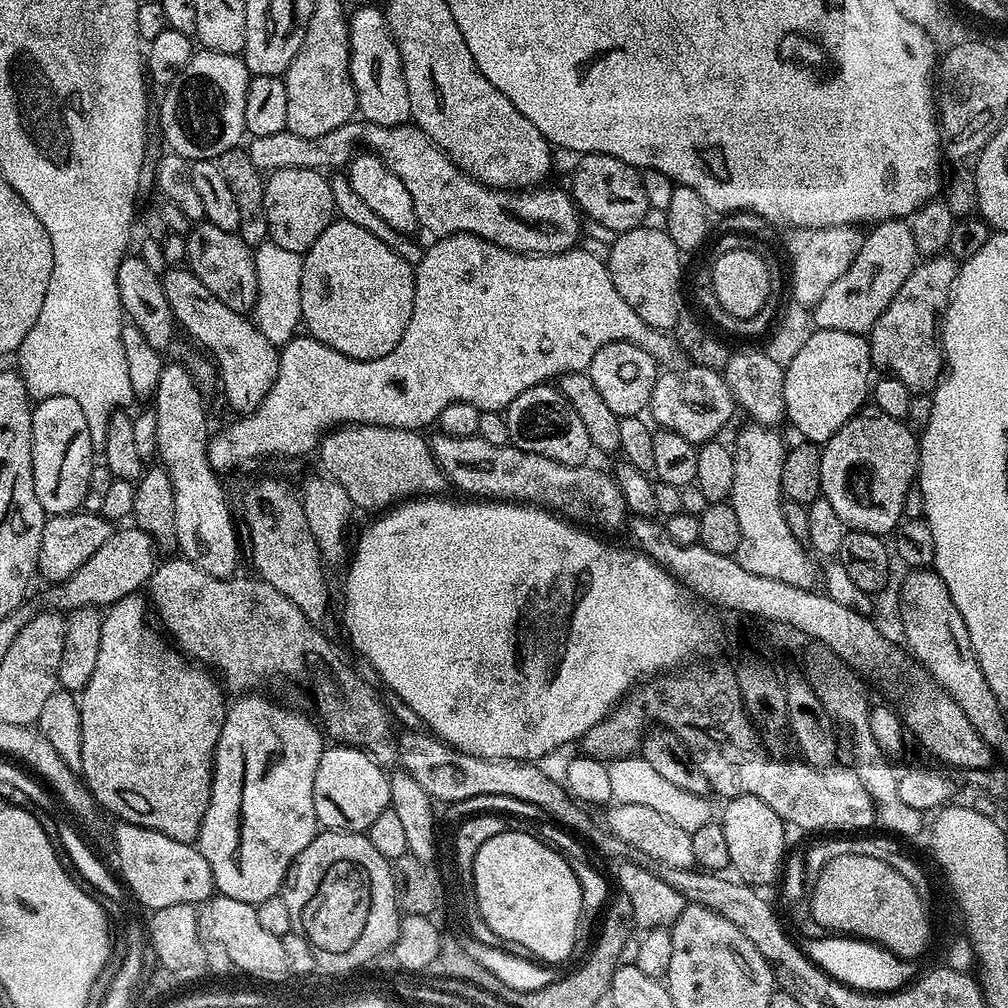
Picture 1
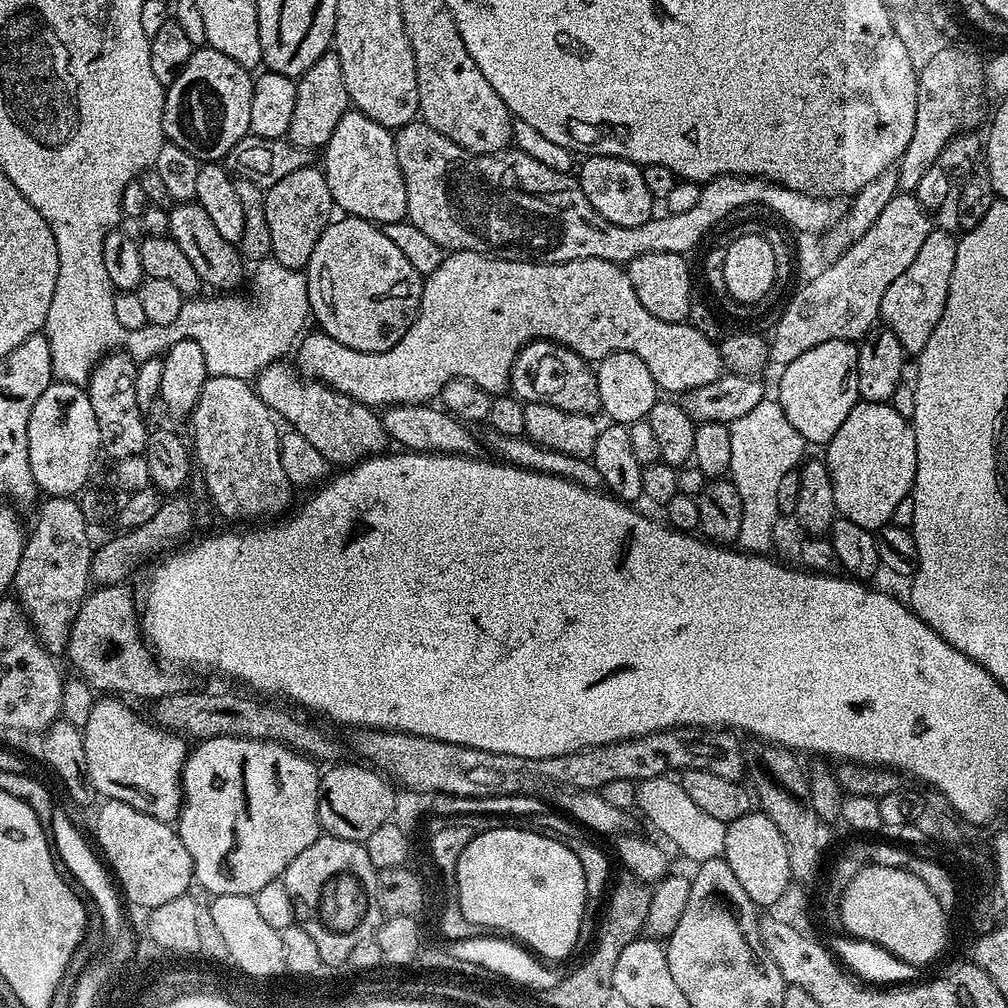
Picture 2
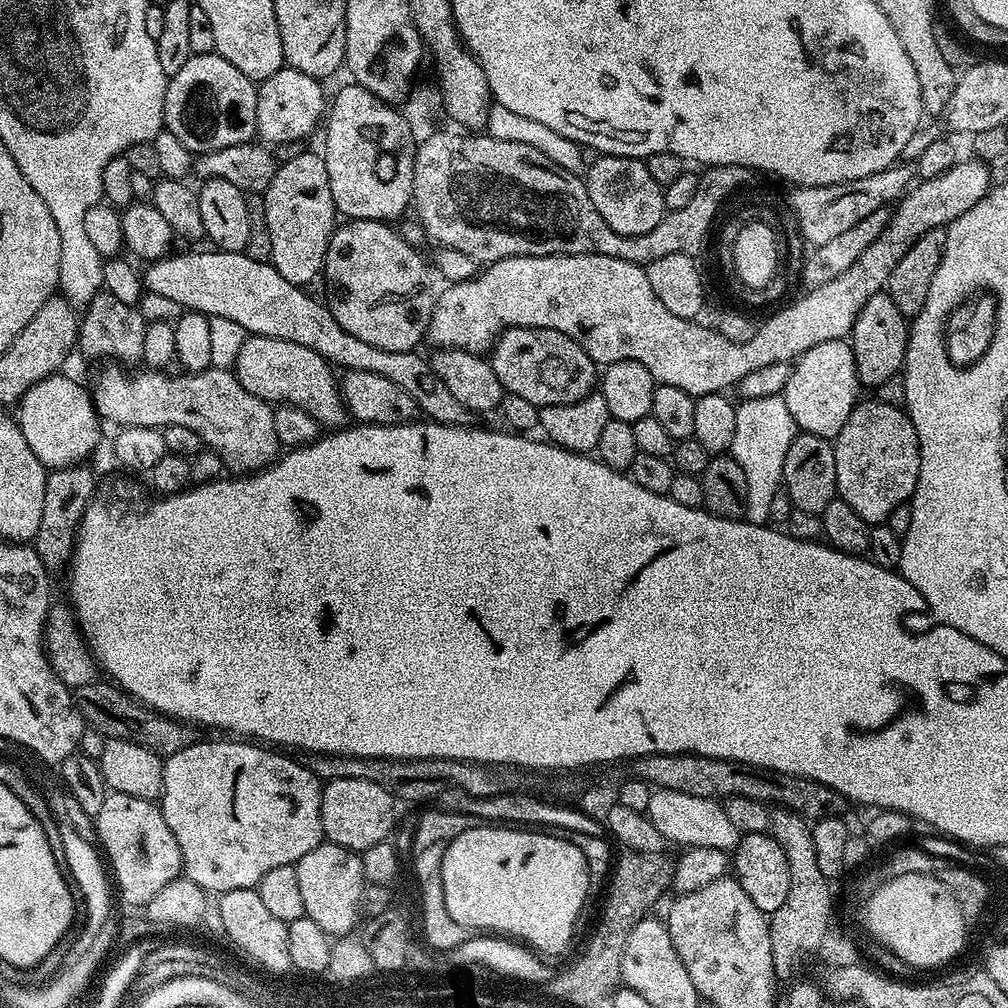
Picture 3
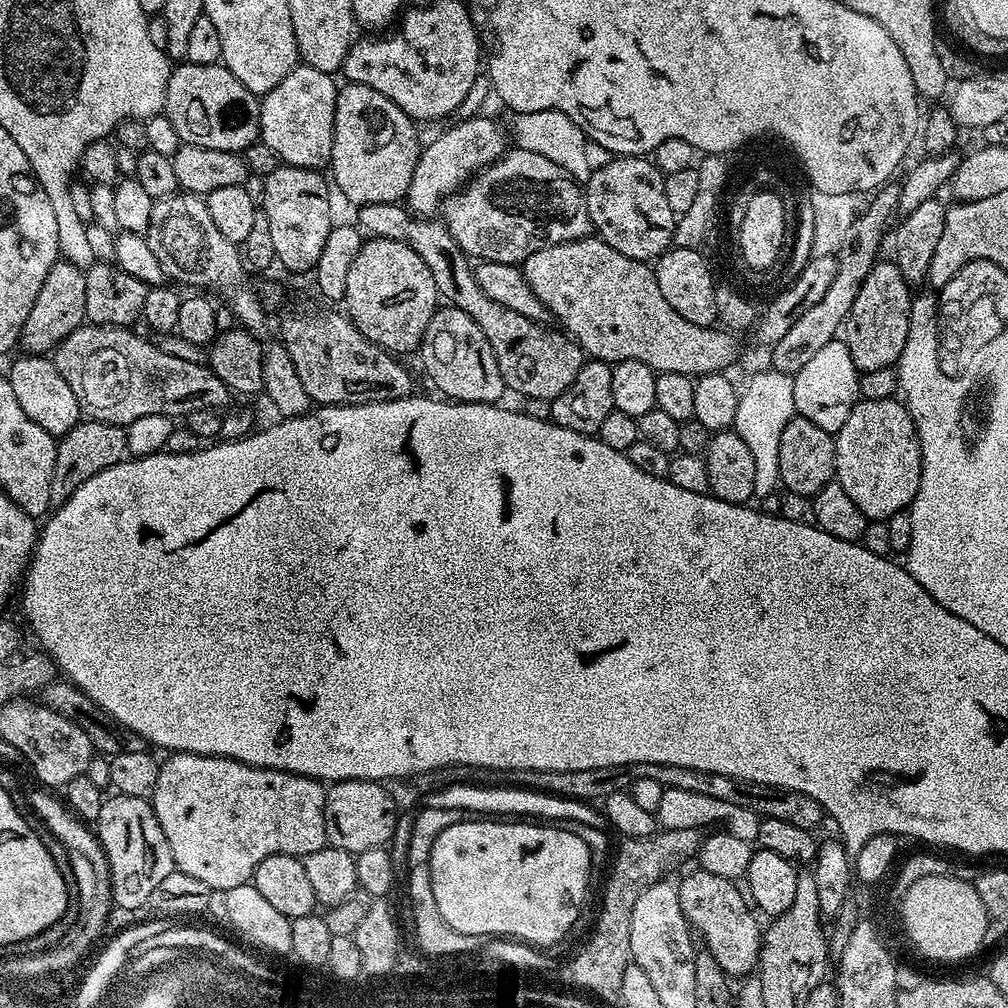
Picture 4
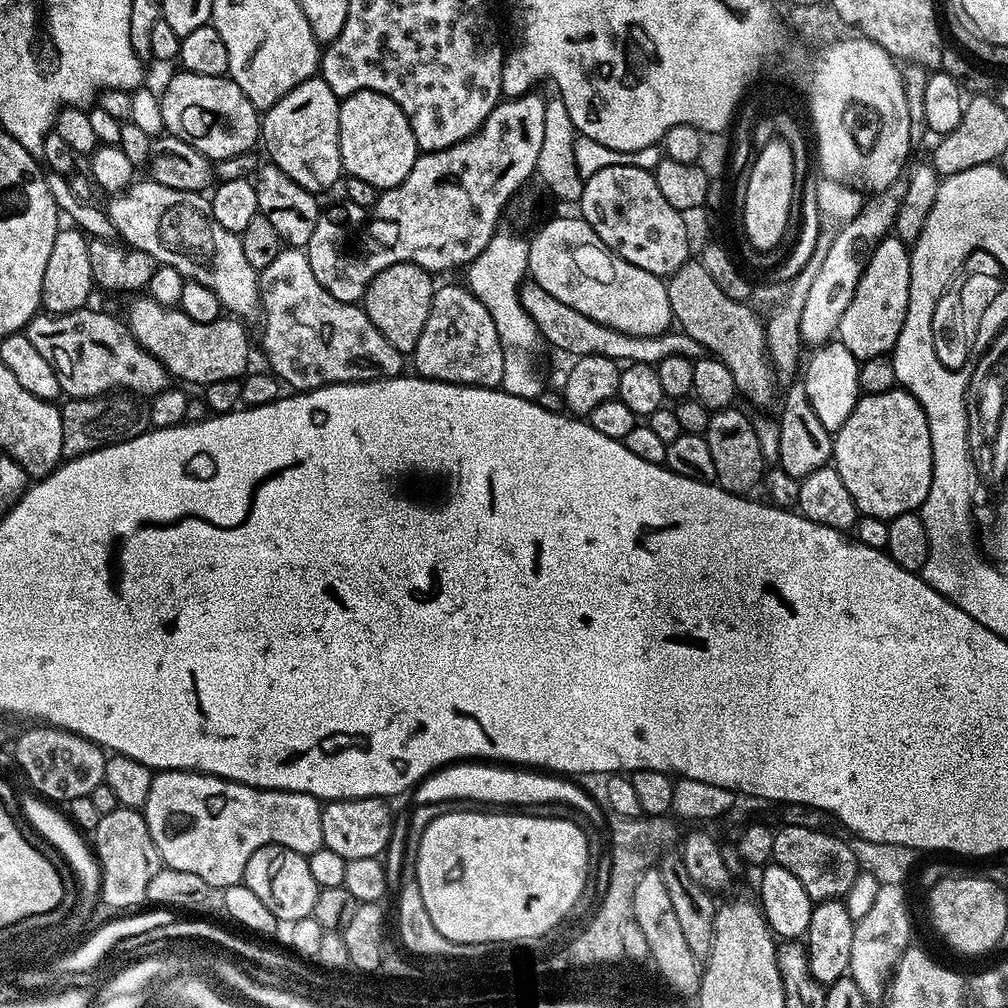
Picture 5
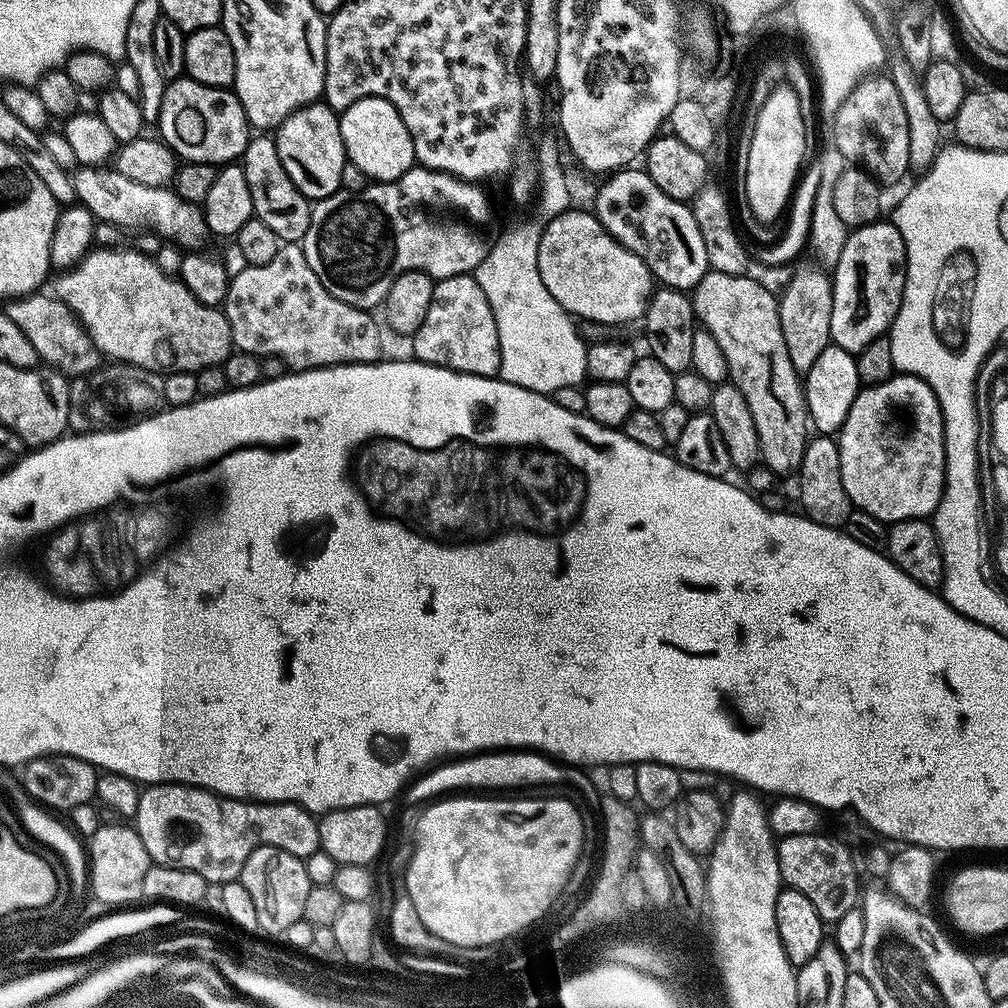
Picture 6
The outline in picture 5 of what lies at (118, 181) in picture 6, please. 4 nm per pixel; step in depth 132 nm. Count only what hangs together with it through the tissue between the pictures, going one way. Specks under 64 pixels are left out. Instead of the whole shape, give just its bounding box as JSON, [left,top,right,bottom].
[106,178,261,318]

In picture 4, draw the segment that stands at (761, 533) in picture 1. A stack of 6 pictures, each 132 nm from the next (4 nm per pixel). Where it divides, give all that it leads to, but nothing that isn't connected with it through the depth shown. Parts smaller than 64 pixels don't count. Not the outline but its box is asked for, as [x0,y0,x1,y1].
[734,370,796,498]

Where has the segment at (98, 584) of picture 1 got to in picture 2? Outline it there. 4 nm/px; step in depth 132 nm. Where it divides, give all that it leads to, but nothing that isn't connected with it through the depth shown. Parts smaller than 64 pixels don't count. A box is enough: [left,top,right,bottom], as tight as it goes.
[91,494,194,586]

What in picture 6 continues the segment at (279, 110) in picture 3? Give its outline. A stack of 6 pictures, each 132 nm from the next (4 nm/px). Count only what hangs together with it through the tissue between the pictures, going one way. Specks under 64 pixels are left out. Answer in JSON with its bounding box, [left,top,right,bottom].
[274,102,346,202]

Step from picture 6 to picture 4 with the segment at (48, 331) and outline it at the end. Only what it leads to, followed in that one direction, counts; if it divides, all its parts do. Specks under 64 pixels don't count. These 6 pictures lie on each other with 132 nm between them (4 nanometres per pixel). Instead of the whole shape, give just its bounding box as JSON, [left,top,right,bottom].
[54,323,230,426]

